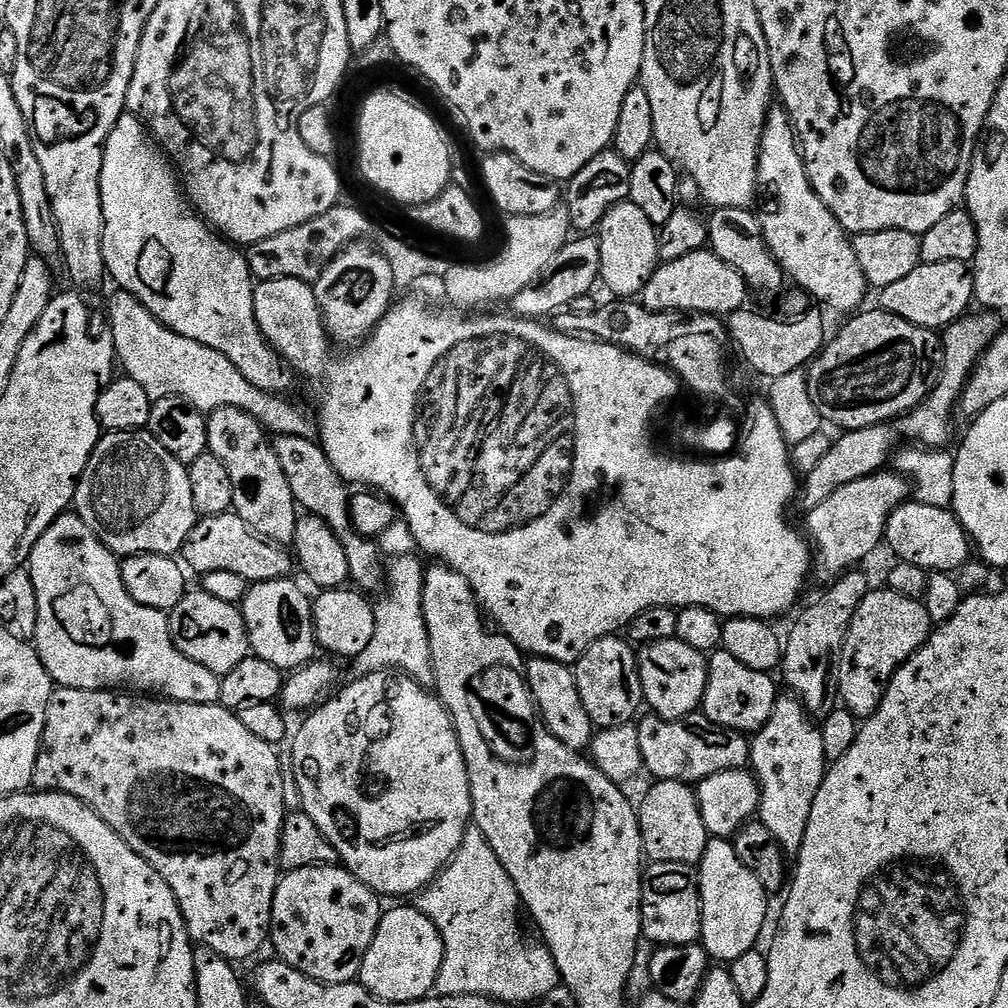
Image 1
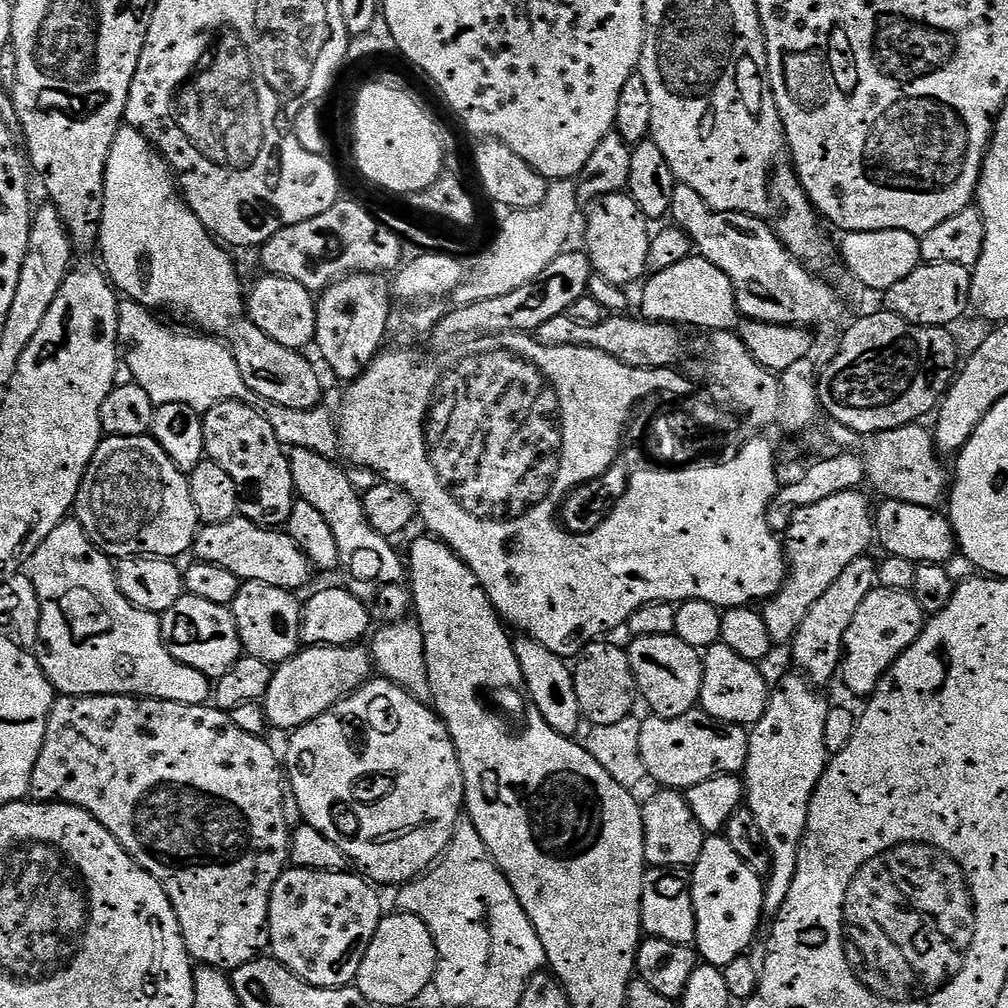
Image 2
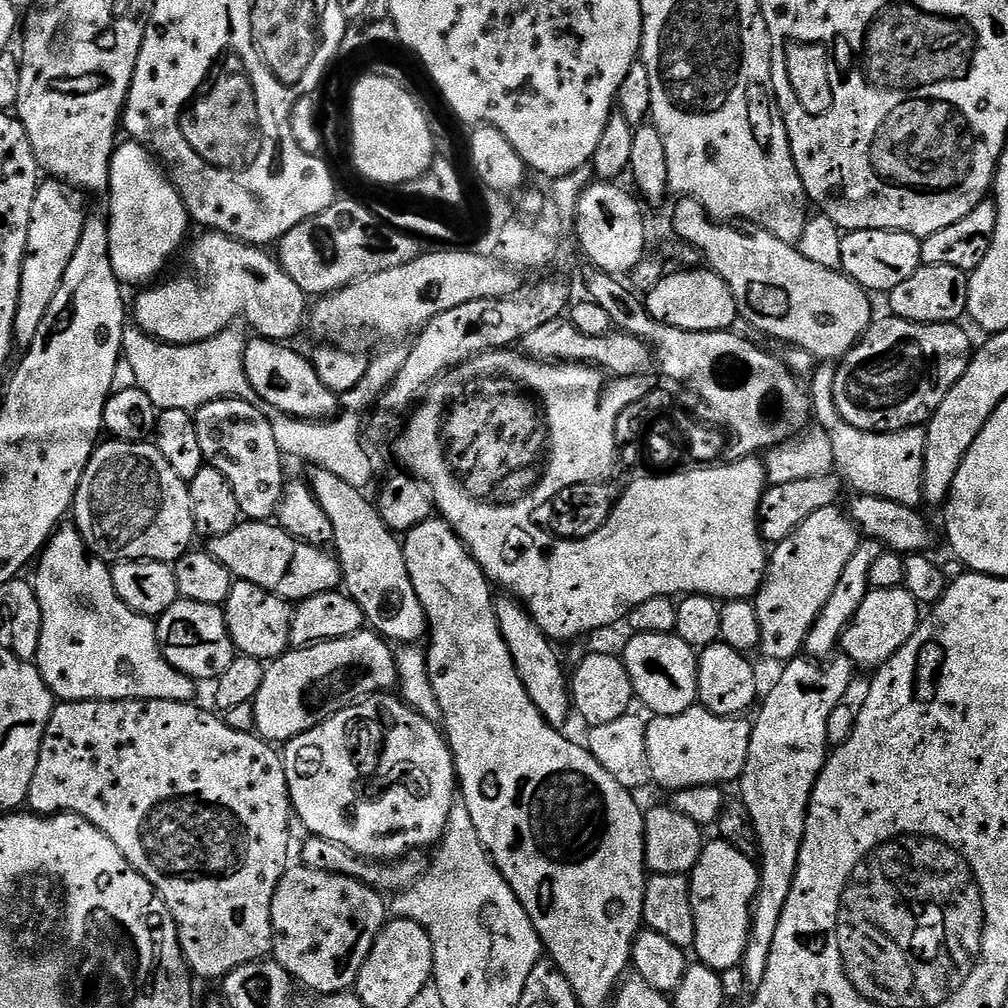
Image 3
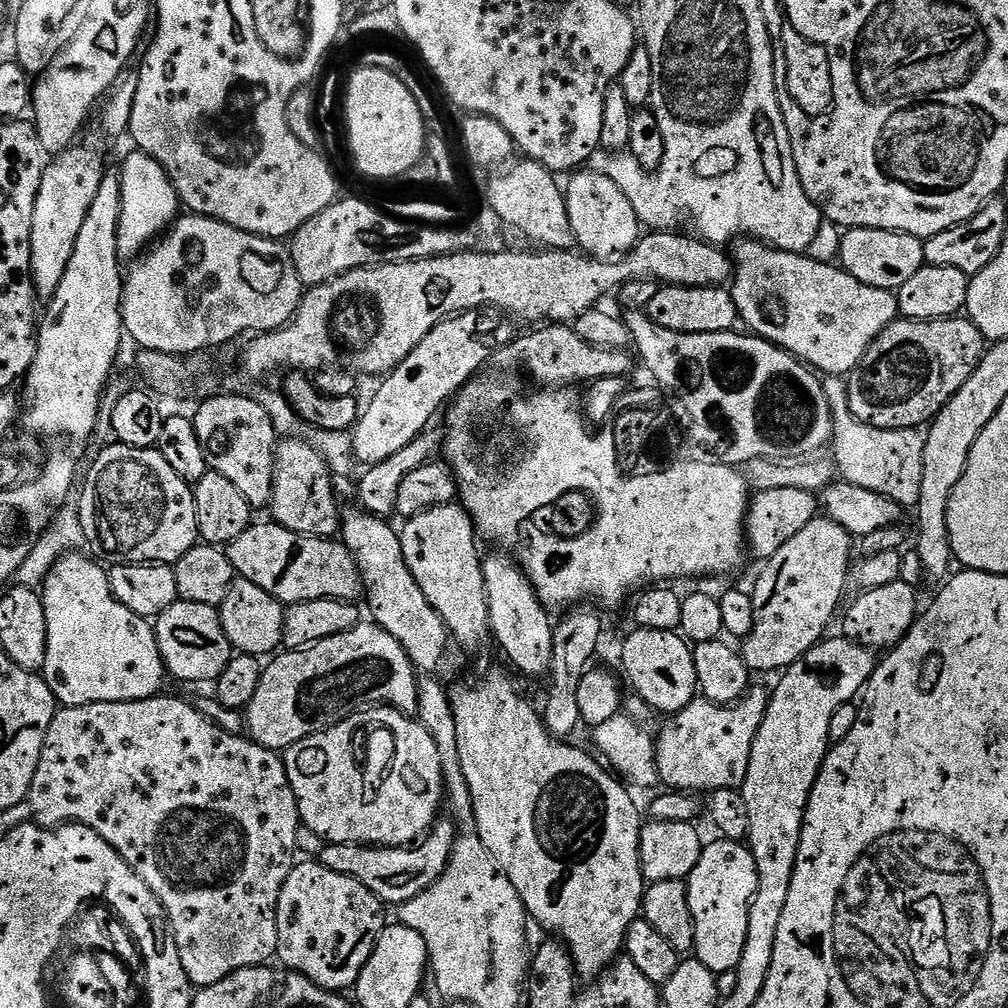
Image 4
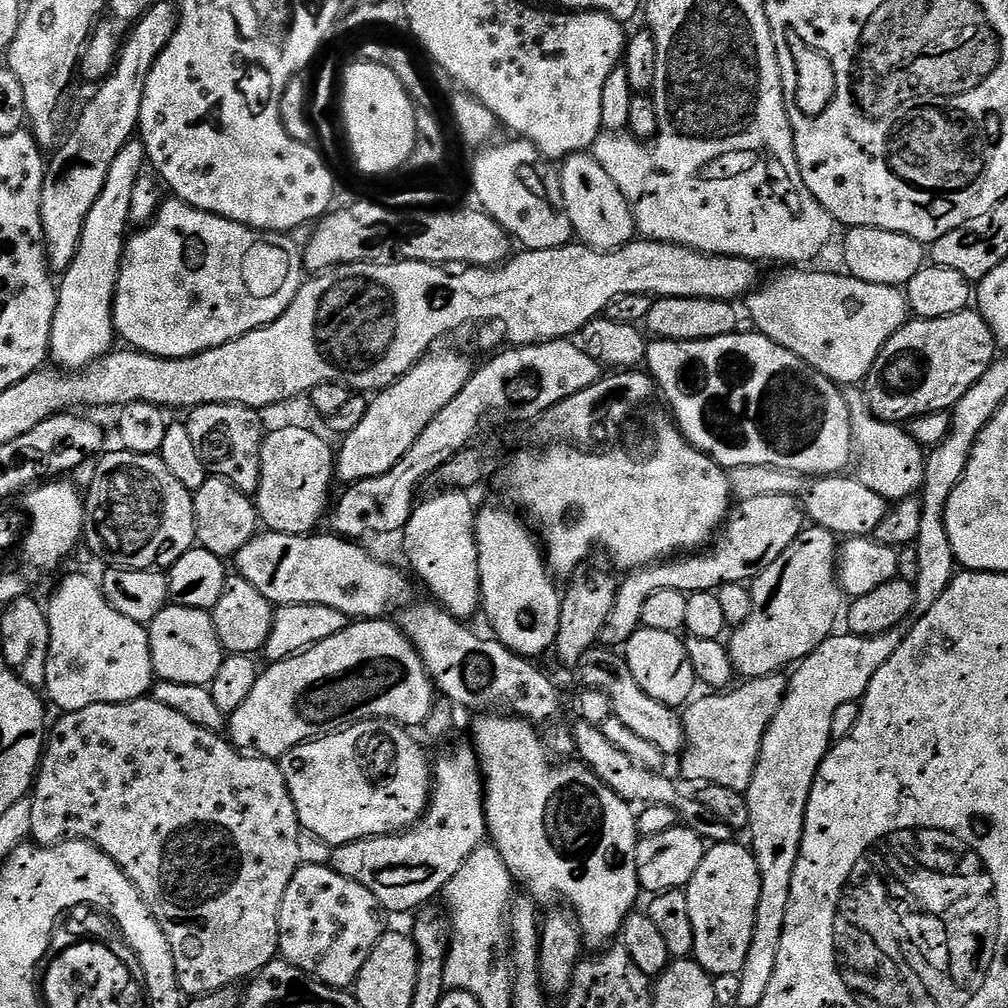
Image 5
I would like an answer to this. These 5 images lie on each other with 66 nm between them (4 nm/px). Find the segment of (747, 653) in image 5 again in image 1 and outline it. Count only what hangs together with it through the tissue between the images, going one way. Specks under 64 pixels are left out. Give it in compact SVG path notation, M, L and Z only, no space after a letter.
M881 470L866 478L858 478L858 482L846 482L846 486L834 490L826 502L811 508L807 513L807 535L814 549L815 575L820 575L824 582L831 582L855 569L859 560L866 559L882 544L890 514L909 496L908 479L895 470Z

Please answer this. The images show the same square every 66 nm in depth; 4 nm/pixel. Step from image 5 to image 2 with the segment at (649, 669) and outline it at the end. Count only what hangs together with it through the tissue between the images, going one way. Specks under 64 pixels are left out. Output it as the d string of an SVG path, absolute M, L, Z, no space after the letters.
M675 634L670 636L638 636L631 641L632 645L627 645L626 651L628 657L630 658L630 666L634 670L634 678L636 679L636 686L639 692L639 695L642 697L643 703L644 700L649 704L651 711L655 715L661 716L662 718L678 718L682 714L693 711L697 707L698 701L700 699L700 691L702 690L702 678L704 677L704 662L701 656L701 653L695 648L686 646L686 642L679 640Z

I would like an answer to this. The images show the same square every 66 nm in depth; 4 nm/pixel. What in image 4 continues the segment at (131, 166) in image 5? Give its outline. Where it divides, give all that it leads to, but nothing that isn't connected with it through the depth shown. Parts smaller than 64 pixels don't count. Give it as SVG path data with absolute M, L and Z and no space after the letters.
M105 174L102 182L98 186L98 195L94 197L94 203L90 206L90 214L86 214L86 222L82 222L82 230L78 233L78 242L74 246L74 258L70 258L70 266L66 270L66 278L62 278L62 286L58 286L56 295L47 301L45 310L42 312L42 319L38 324L38 335L36 338L36 353L34 362L28 367L28 375L23 381L24 392L28 395L28 404L22 408L22 424L28 432L33 432L36 436L61 436L64 440L73 440L76 444L84 444L92 436L92 431L96 428L96 419L100 416L100 395L104 392L104 387L108 384L108 375L112 372L112 367L116 364L116 355L120 352L120 339L125 339L124 319L120 313L120 299L124 296L125 273L120 272L122 261L118 254L118 218L122 210L122 182L119 175Z

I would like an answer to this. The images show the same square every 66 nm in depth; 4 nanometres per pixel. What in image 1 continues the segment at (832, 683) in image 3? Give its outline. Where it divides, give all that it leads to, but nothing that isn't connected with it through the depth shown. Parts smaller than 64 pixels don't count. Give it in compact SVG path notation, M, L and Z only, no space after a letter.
M784 694L779 697L774 706L774 714L770 714L770 722L766 722L766 726L762 726L760 731L755 733L750 740L750 768L758 777L760 782L760 810L758 813L759 823L766 826L766 830L770 830L770 834L774 834L774 838L778 838L778 842L782 846L785 856L795 858L800 854L800 847L802 846L802 838L806 838L806 826L810 822L810 806L814 806L814 798L818 794L818 790L824 781L824 774L829 767L829 760L822 750L822 734L820 733L820 724L810 715L804 703L796 699L791 694Z

